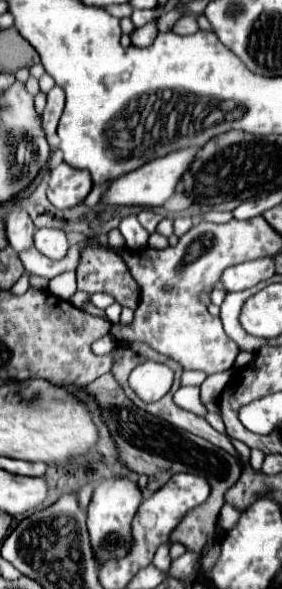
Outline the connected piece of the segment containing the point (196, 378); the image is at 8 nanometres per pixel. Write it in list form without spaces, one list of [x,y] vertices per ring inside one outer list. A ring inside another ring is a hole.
[[[184,371],[182,373],[182,385],[202,385],[206,379],[206,373],[202,371]]]

